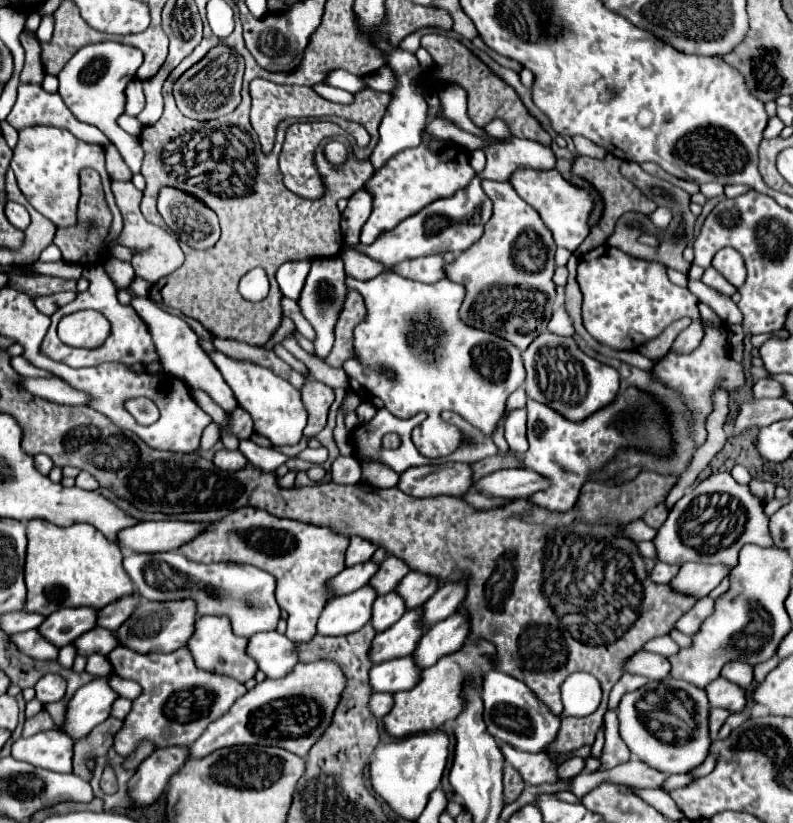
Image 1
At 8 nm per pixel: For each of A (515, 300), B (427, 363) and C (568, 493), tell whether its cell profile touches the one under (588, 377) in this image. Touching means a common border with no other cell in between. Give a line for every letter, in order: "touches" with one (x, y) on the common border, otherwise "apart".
A: touches (533, 339)
B: touches (524, 368)
C: touches (569, 419)

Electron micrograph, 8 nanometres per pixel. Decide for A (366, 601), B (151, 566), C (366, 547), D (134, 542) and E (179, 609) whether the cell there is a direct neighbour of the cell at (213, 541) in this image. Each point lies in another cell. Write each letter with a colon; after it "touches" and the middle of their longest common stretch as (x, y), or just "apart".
A: touches (320, 614)
B: touches (238, 563)
C: touches (345, 552)
D: touches (193, 539)
E: apart

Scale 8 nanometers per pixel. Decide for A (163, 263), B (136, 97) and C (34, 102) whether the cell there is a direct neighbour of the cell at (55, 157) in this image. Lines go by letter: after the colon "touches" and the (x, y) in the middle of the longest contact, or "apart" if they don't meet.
A: touches (118, 209)
B: apart
C: touches (66, 129)

